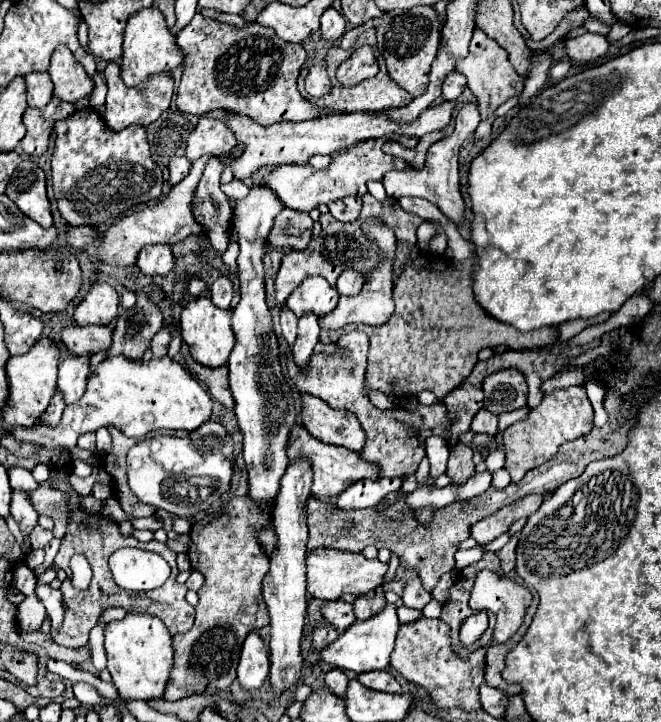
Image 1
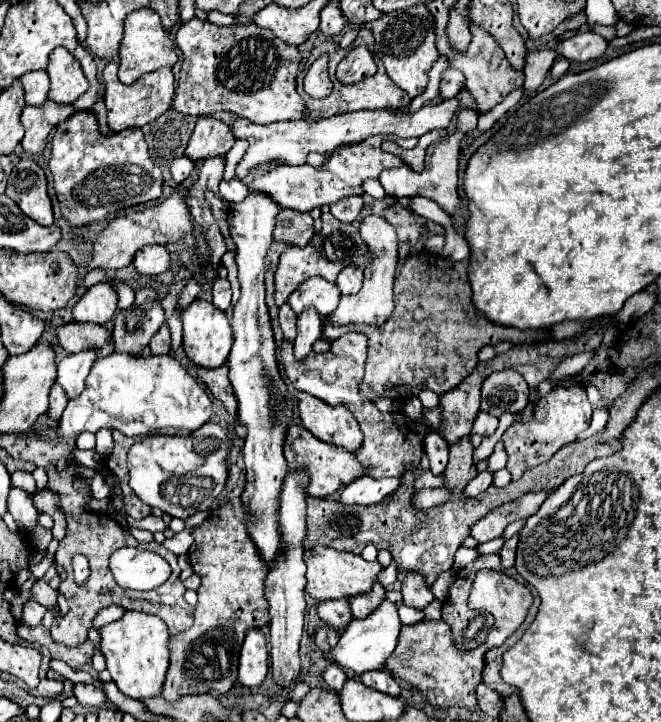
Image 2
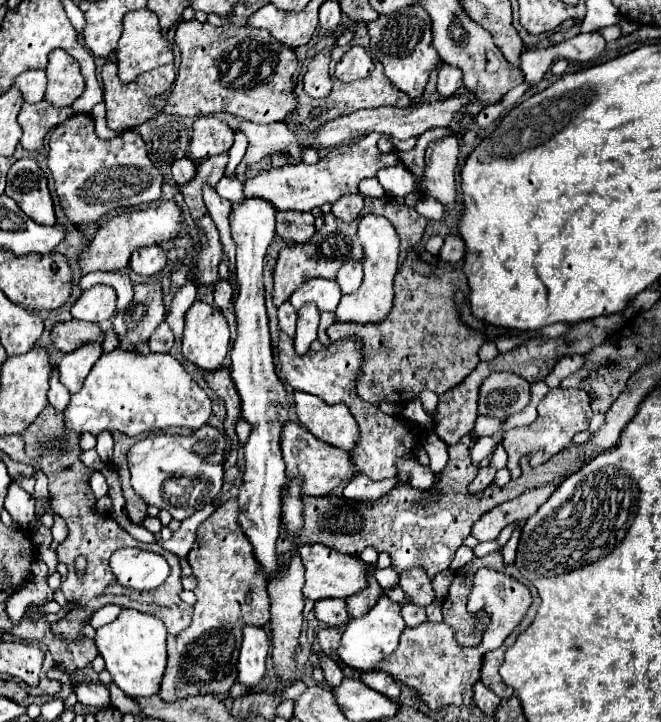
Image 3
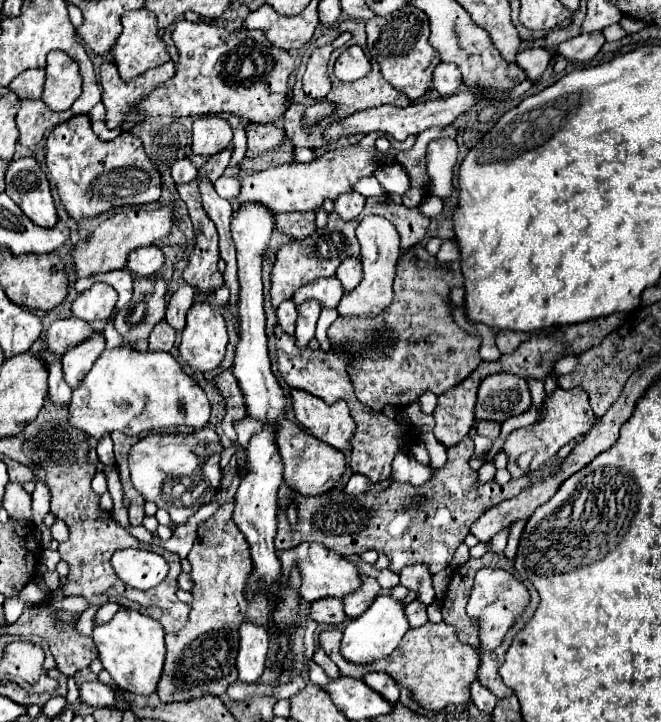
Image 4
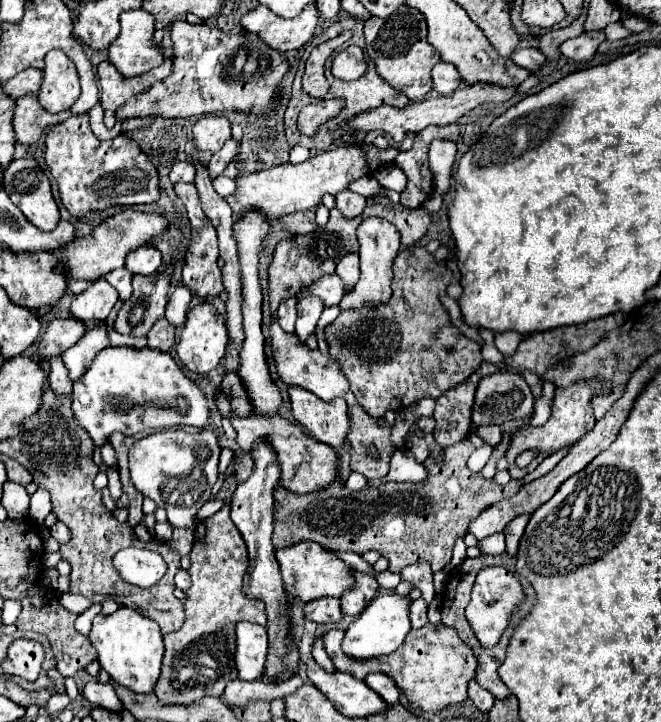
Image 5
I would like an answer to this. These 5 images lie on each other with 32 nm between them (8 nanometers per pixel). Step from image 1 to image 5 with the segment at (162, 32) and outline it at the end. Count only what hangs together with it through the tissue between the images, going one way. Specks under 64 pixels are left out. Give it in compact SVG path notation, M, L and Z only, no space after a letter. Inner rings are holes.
M130 10L120 16L122 32L110 44L108 56L110 64L118 68L124 78L144 74L160 66L166 58L154 46L154 20L150 12Z

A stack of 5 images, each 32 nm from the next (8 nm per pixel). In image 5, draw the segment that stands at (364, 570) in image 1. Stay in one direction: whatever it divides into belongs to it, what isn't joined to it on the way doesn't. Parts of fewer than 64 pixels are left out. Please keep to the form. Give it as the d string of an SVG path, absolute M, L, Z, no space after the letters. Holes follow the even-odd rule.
M294 544L290 548L282 548L276 550L276 558L280 562L280 572L284 578L284 586L288 588L288 592L304 602L310 600L318 600L324 596L334 596L340 598L344 592L348 592L348 588L352 588L354 580L354 568L348 566L346 562L342 562L334 552L326 550L320 544Z

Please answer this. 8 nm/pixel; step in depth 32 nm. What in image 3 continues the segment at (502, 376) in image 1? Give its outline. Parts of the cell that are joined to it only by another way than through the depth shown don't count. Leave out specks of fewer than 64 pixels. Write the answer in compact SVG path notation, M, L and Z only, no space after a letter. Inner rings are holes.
M494 372L480 386L478 414L484 416L512 416L530 402L530 386L514 372Z

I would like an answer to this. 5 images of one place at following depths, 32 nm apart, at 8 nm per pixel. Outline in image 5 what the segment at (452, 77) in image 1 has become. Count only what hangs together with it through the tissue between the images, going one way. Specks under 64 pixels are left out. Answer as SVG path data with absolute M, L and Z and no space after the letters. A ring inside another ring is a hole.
M440 62L432 70L432 82L434 82L434 90L438 94L452 94L460 88L462 78L460 78L460 72L456 66Z

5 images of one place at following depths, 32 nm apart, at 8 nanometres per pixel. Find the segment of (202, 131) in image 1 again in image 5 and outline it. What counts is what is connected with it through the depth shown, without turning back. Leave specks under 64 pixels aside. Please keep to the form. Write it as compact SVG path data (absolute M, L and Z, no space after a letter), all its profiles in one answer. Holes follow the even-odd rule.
M204 116L194 124L194 146L200 152L214 154L230 138L230 122L226 116Z

